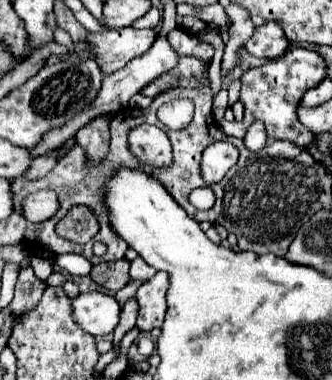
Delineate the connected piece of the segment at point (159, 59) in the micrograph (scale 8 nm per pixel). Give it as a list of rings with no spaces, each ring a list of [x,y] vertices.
[[[158,35],[156,41],[154,41],[154,45],[152,45],[144,55],[132,59],[128,65],[124,65],[124,69],[118,69],[118,71],[112,73],[112,75],[104,75],[104,85],[102,85],[96,101],[92,101],[92,105],[88,105],[88,109],[84,109],[84,113],[72,117],[72,121],[68,121],[68,125],[64,125],[64,129],[52,129],[52,133],[48,133],[48,137],[44,137],[44,141],[40,141],[40,145],[36,145],[36,149],[30,149],[32,157],[40,157],[40,153],[48,153],[48,149],[58,149],[64,141],[68,141],[68,137],[74,137],[76,131],[78,131],[80,127],[84,127],[88,121],[92,121],[94,117],[98,117],[98,115],[102,115],[102,113],[106,113],[106,111],[116,113],[116,111],[124,109],[134,93],[138,93],[144,85],[148,85],[148,83],[150,83],[152,79],[156,79],[160,73],[170,71],[176,63],[178,63],[178,55],[172,51],[172,47],[168,45],[166,37],[164,37],[164,35]]]

